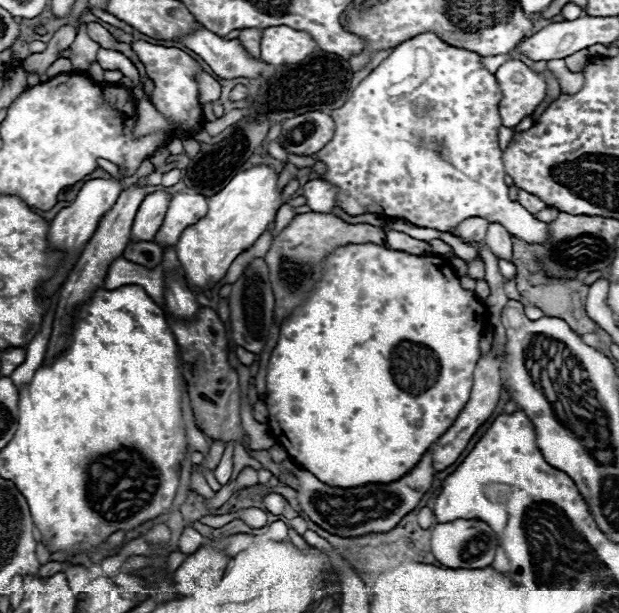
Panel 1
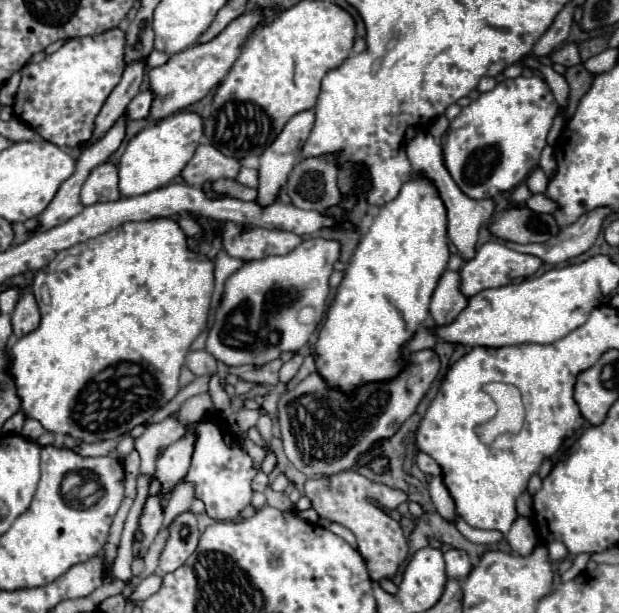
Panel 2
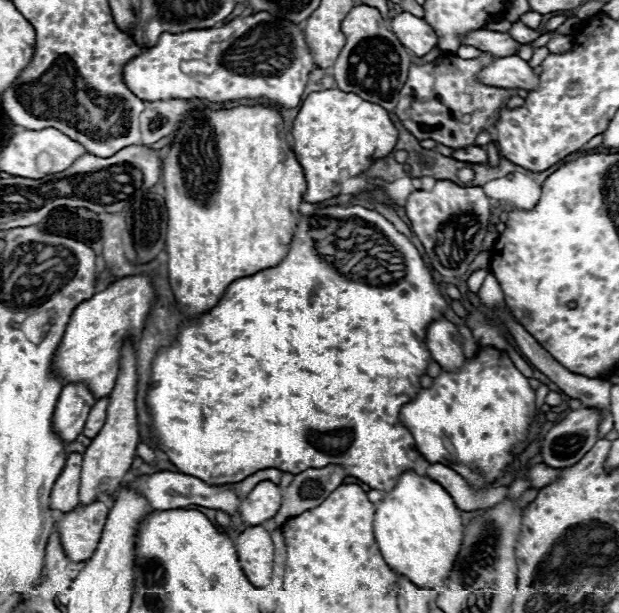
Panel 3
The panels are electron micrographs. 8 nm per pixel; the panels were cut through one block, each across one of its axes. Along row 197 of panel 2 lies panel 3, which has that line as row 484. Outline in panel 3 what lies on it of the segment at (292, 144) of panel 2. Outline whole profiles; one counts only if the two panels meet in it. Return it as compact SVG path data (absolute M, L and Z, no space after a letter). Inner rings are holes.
M270 480L260 482L238 506L238 512L242 520L250 526L258 526L278 514L278 508L282 506L282 492L280 486L276 486Z

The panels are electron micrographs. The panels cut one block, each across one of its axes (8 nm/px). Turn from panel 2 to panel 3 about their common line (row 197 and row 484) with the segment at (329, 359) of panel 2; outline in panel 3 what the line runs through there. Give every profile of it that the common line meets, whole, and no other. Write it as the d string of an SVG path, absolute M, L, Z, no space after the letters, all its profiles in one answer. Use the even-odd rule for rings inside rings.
M404 472L392 492L376 504L374 536L386 564L416 586L438 586L450 574L462 546L462 518L450 494L434 480Z

